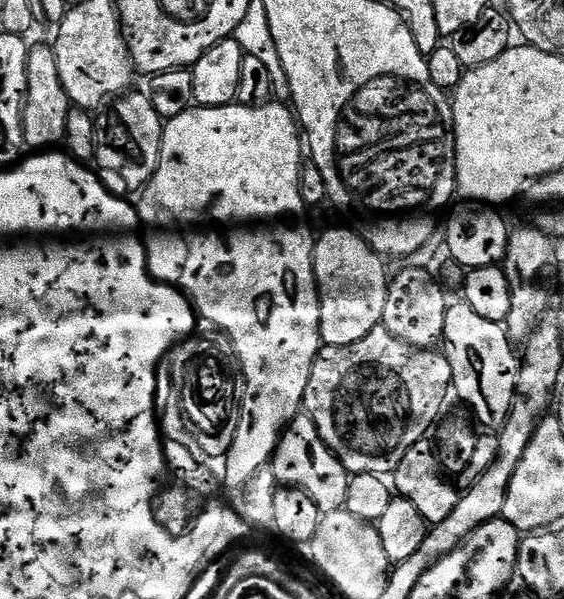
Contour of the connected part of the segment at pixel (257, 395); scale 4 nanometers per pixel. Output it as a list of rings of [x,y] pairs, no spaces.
[[[267,103],[264,105],[221,105],[220,107],[212,107],[211,109],[204,109],[201,107],[192,107],[188,111],[184,111],[180,115],[169,118],[165,122],[162,130],[162,146],[160,147],[160,163],[156,167],[155,175],[148,184],[149,191],[154,192],[154,197],[158,200],[158,205],[162,209],[167,209],[184,228],[190,229],[188,234],[187,247],[188,247],[188,261],[184,266],[183,279],[180,282],[181,288],[184,290],[189,302],[194,306],[197,316],[202,317],[211,326],[213,325],[226,325],[226,329],[230,329],[230,333],[234,333],[234,341],[238,341],[238,353],[242,353],[242,378],[246,380],[246,394],[242,398],[242,415],[237,418],[238,429],[236,437],[232,443],[232,451],[228,451],[228,463],[226,464],[226,476],[224,484],[230,489],[238,489],[238,491],[245,490],[247,483],[252,479],[252,475],[256,475],[256,471],[260,471],[260,467],[271,464],[274,456],[274,448],[278,445],[278,440],[282,438],[282,433],[290,425],[290,422],[295,417],[303,412],[304,402],[306,399],[306,392],[308,391],[308,379],[312,375],[312,367],[318,358],[318,352],[322,350],[322,332],[320,331],[320,299],[318,298],[318,280],[314,274],[314,242],[316,240],[315,234],[310,234],[310,229],[306,225],[302,225],[306,221],[306,213],[308,213],[308,206],[304,203],[304,199],[300,199],[300,171],[302,170],[302,162],[304,160],[304,137],[300,132],[300,126],[296,120],[295,114],[292,112],[289,104]]]

